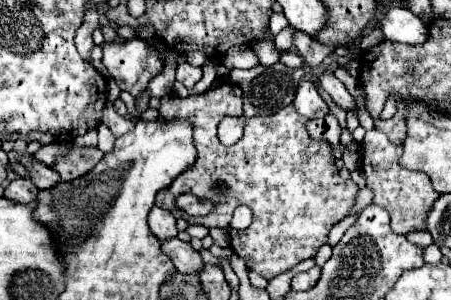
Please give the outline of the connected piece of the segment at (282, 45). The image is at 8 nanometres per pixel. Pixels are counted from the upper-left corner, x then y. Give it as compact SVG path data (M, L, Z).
M287 26L281 33L275 37L275 47L279 51L290 51L293 47L293 33L295 29L292 26Z

